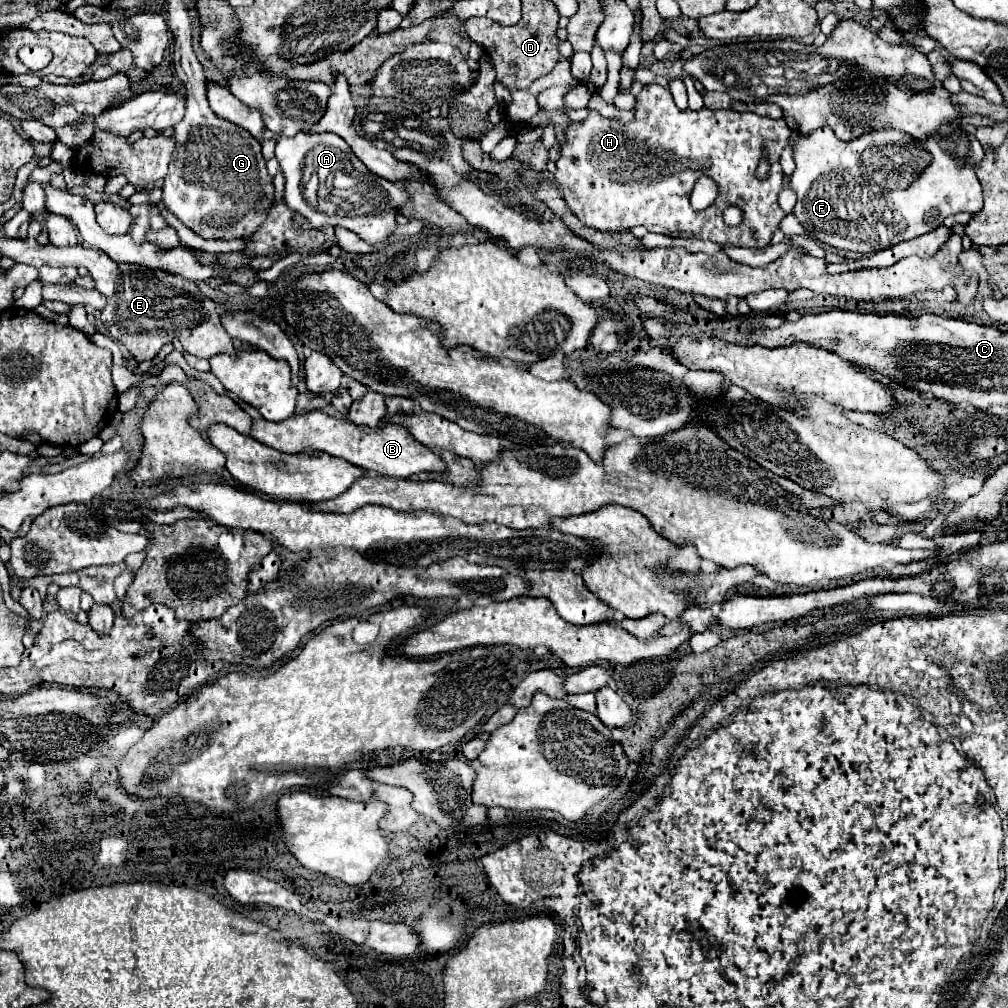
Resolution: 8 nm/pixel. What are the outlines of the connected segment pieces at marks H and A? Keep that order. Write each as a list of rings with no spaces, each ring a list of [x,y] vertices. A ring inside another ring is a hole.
[[[644,85],[636,97],[634,121],[620,123],[616,119],[606,119],[598,111],[590,111],[580,123],[570,123],[564,129],[566,143],[560,147],[560,157],[556,161],[554,179],[562,189],[562,197],[570,211],[588,227],[604,233],[628,231],[636,225],[644,225],[650,233],[662,233],[668,237],[684,239],[710,239],[718,245],[738,245],[738,247],[766,247],[784,219],[784,211],[778,205],[778,193],[782,189],[784,173],[780,167],[780,153],[792,135],[792,129],[784,119],[768,119],[754,115],[750,111],[738,113],[732,109],[700,109],[680,111],[666,87]],[[766,157],[770,171],[766,179],[756,177],[756,167],[760,159]],[[700,177],[710,177],[718,185],[716,201],[704,211],[694,211],[688,207],[688,193]],[[736,205],[742,209],[742,221],[736,227],[728,227],[722,219],[726,207]]]
[[[296,133],[296,137],[280,137],[276,143],[276,159],[280,161],[280,167],[286,177],[286,205],[304,215],[314,227],[330,223],[332,227],[344,227],[354,231],[366,243],[378,243],[394,231],[394,217],[398,213],[398,207],[408,201],[408,193],[402,187],[370,173],[352,153],[350,145],[336,133]]]

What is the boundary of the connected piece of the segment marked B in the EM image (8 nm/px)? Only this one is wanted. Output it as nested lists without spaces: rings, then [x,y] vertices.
[[[320,409],[302,411],[302,413],[296,411],[290,419],[280,423],[258,419],[252,423],[250,437],[272,449],[286,453],[300,453],[306,449],[324,451],[328,455],[346,459],[348,463],[364,471],[372,471],[388,477],[410,477],[412,473],[420,473],[420,471],[444,471],[444,461],[432,449],[420,445],[408,433],[408,429],[404,429],[404,425],[386,423],[378,427],[366,427],[366,425],[348,423],[346,419],[336,419]]]

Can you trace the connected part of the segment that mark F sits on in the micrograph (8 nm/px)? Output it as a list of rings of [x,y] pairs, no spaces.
[[[948,123],[948,125],[942,125],[932,137],[924,139],[924,141],[916,141],[914,137],[908,137],[906,133],[900,133],[900,131],[868,131],[864,133],[862,137],[856,137],[852,141],[840,141],[832,129],[828,127],[820,127],[816,129],[812,135],[802,135],[798,133],[798,139],[794,141],[794,159],[796,159],[796,171],[792,173],[792,189],[798,193],[798,203],[794,207],[794,215],[798,217],[798,221],[804,225],[804,229],[818,241],[822,243],[828,243],[836,249],[848,249],[848,251],[860,251],[860,253],[874,253],[874,251],[882,251],[882,249],[888,249],[896,243],[902,243],[902,241],[908,241],[908,239],[914,239],[914,237],[920,237],[920,235],[926,235],[930,233],[932,229],[940,227],[942,221],[948,217],[948,215],[956,215],[956,213],[978,213],[982,209],[982,187],[980,187],[980,181],[974,173],[974,165],[978,161],[982,161],[984,157],[984,149],[980,145],[980,141],[962,131],[960,125],[956,123]]]

